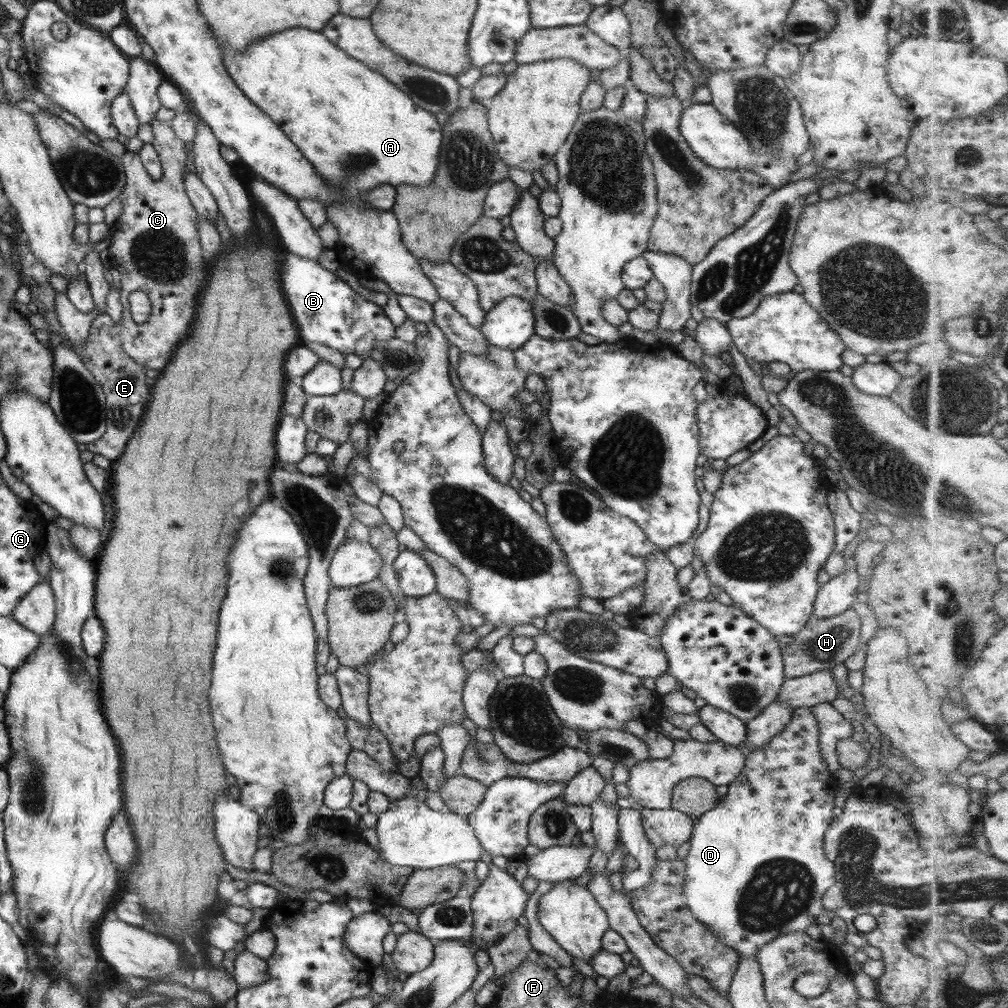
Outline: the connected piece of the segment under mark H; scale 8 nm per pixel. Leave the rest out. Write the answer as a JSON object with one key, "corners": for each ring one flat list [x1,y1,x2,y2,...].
{"corners":[[852,608,825,619,810,618,789,643,780,645,784,680,831,669,834,664,845,661,862,647,859,641,860,626,861,620]]}

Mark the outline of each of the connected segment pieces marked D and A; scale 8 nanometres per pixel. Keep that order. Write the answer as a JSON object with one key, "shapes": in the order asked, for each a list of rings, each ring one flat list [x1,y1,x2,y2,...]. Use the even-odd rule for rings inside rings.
{"shapes":[[[797,708,791,712,791,720,785,724,785,728,779,731,765,745,753,749,745,754,743,768,735,780,728,784,726,794,719,799,718,803,699,816,697,822,693,823,691,836,689,838,689,850,682,862,685,864,682,896,684,906,691,915,705,929,708,929,714,938,726,948,731,948,738,956,755,956,755,954,772,939,781,937,791,932,804,932,811,924,817,923,818,916,824,913,821,905,823,894,835,883,835,866,825,858,823,854,823,837,827,827,831,825,834,818,834,796,838,791,839,783,829,772,825,760,821,758,819,748,819,724,815,722,813,708]],[[287,28,284,32,273,34,264,37,261,41,251,44,245,51,241,53,233,53,228,49,221,51,221,61,227,75,233,79,237,88,243,91,243,95,247,97,261,112,264,112,278,127,283,131,283,134,297,147,297,150,309,161,309,164,315,169,315,173,320,176,326,186,333,187,333,191,339,195,339,202,331,202,324,206,325,217,327,221,331,222,337,229,338,240,334,246,338,260,349,270,355,272,355,276,369,276,382,280,387,286,395,292,395,294,405,294,407,296,414,296,419,300,424,300,429,304,433,304,437,298,437,291,429,281,429,277,423,274,421,267,417,262,415,256,403,246,401,242,400,228,393,213,389,210,381,212,375,210,371,206,365,206,361,202,361,195,365,195,367,191,380,186,388,185,393,188,400,185,410,185,415,187,427,187,431,185,435,175,435,168,437,168,437,154,439,154,439,146,441,146,441,128,440,124,435,120,435,116,430,112,423,110,421,107,415,105,411,98,407,97,403,91,397,89,395,85,391,84,383,75,377,71,365,66,363,63,347,56,341,50,338,50,331,42,328,42,320,32,311,32,311,30,303,30,303,28]]]}

